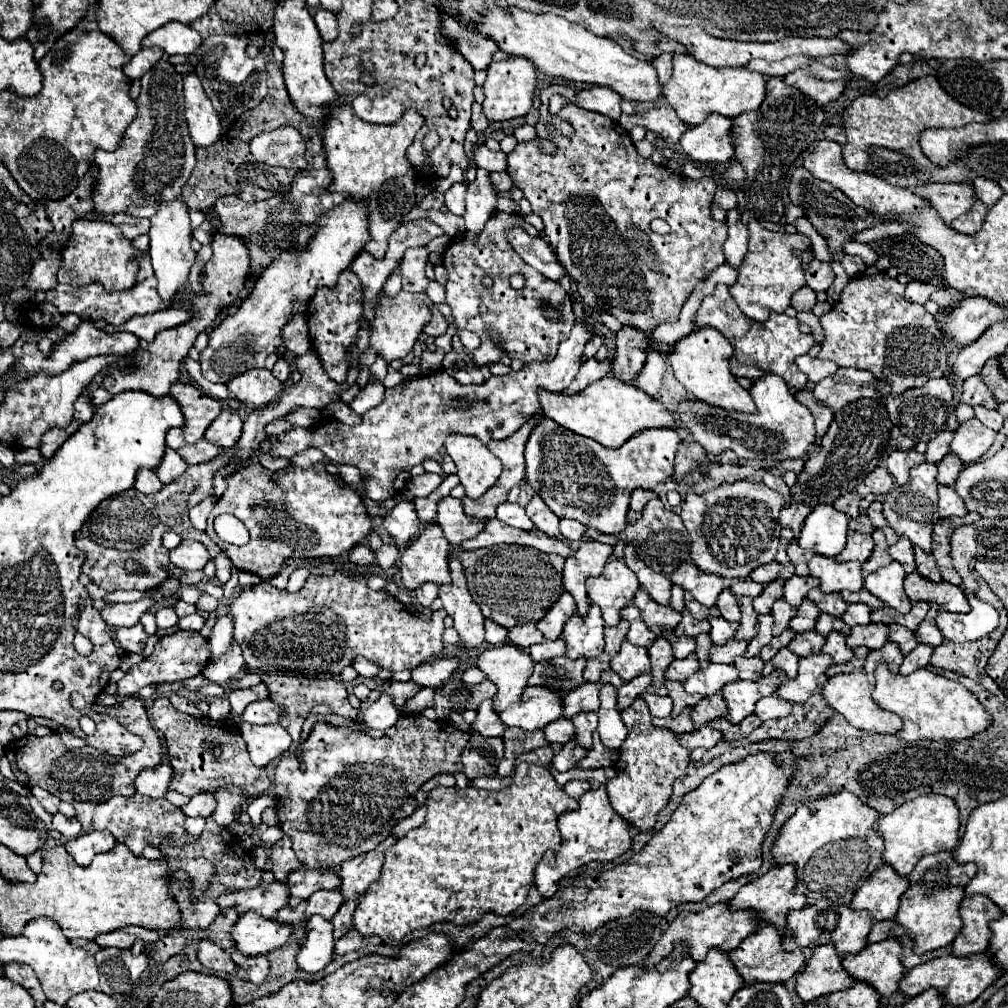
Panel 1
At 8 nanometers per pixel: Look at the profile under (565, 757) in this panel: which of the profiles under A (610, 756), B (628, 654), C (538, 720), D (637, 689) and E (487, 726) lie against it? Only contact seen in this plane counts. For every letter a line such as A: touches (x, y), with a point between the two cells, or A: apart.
A: touches (582, 758)
B: apart
C: apart
D: apart
E: apart

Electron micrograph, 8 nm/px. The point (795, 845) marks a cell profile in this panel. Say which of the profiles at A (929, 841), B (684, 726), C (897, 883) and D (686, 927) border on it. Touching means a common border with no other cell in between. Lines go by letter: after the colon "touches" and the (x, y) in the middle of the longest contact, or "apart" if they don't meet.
A: touches (880, 837)
B: apart
C: touches (864, 881)
D: apart

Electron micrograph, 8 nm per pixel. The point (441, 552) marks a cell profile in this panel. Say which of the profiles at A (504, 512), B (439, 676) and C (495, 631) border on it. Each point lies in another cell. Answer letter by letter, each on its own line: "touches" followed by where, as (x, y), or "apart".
A: apart
B: apart
C: apart

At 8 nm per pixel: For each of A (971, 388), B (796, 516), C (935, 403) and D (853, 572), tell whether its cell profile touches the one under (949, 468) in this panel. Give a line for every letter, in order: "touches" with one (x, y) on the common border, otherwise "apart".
A: apart
B: apart
C: apart
D: apart

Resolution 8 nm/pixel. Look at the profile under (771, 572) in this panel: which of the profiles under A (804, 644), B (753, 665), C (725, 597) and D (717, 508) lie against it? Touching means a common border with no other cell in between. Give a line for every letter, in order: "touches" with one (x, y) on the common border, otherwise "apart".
A: apart
B: apart
C: apart
D: touches (760, 566)

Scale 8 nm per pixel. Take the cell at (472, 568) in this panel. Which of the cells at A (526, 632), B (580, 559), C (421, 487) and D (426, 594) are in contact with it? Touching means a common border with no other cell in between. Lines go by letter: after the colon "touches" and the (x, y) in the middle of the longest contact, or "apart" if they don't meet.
A: touches (522, 624)
B: touches (562, 582)
C: apart
D: apart

